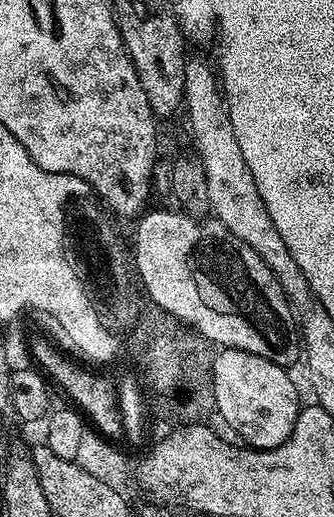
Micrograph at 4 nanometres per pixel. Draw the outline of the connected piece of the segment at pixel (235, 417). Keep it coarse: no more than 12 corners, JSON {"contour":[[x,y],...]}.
{"contour":[[225,348],[217,396],[246,445],[276,448],[301,410],[288,369]]}

